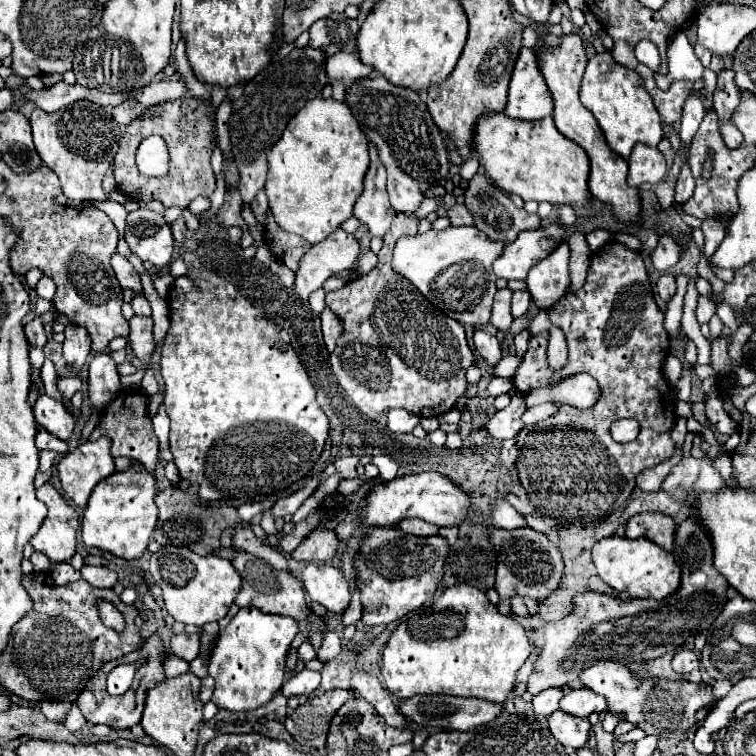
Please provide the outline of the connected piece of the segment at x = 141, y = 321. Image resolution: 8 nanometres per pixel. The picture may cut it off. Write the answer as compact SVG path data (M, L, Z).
M133 317L129 321L131 333L129 333L129 345L135 353L135 357L149 361L149 355L153 353L155 341L153 341L153 319L151 317Z

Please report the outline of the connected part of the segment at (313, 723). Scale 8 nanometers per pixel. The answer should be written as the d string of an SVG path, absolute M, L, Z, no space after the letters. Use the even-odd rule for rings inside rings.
M331 689L323 695L309 697L285 719L285 727L299 745L319 749L325 745L333 715L351 697L353 691L349 689Z

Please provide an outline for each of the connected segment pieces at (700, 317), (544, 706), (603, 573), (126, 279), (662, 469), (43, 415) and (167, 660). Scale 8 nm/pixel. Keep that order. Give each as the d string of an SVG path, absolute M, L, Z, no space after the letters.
M713 295L709 297L699 297L699 305L697 305L697 321L699 323L709 323L709 319L715 315L717 303L713 299Z
M547 689L547 691L541 691L539 695L533 697L533 713L539 715L539 717L549 717L553 711L559 709L559 701L563 697L563 691L561 689Z
M607 537L593 545L593 563L599 571L599 577L625 597L653 597L663 599L679 587L681 571L675 565L671 553L661 549L649 539L629 539L629 537Z
M115 253L115 255L111 257L111 267L113 267L113 271L115 271L115 275L117 275L117 281L119 281L119 285L121 285L123 289L133 291L135 295L143 293L139 275L137 275L137 271L133 269L133 265L131 265L125 257L121 257L119 253Z
M681 449L675 451L675 457L671 457L671 461L665 461L665 463L659 463L659 465L655 465L655 467L645 469L645 471L637 477L637 487L639 487L641 491L649 491L649 493L659 491L659 487L661 487L661 483L663 483L663 477L667 477L667 473L671 471L671 467L673 467L675 463L679 463L679 461L681 461Z
M39 395L35 405L33 405L33 413L39 425L43 425L51 435L67 441L73 433L75 427L75 417L69 415L69 411L65 409L65 405L61 405L61 401L49 397L49 395Z
M165 655L161 657L161 663L163 663L163 673L165 677L177 677L177 675L183 675L189 671L189 663L175 657L175 655Z

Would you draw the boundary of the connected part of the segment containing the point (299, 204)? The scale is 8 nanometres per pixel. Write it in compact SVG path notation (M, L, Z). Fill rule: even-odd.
M311 99L289 121L281 139L267 153L267 163L269 163L269 169L267 169L265 193L275 221L287 233L297 233L309 243L319 243L331 231L335 231L345 219L353 215L353 205L359 193L363 191L363 177L369 167L367 139L361 133L355 117L351 115L351 109L343 101Z

